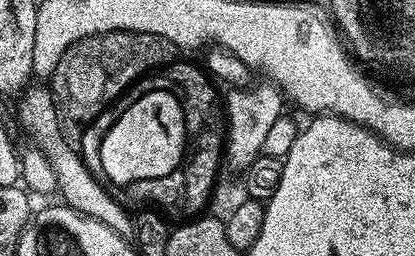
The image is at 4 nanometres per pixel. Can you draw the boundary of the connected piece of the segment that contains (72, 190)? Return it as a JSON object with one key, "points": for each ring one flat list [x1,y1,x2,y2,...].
{"points":[[30,85,25,88,19,102,21,102,21,119,25,122,26,133,33,135,32,142,45,154,47,161,51,161,51,169,55,169,56,194,65,198,62,199,64,206,75,209,95,221,103,221,103,225,107,225,107,229,113,229,115,233,126,237,132,236,133,220,130,212,125,212,121,208,120,201,112,199,105,192,106,184,97,180,88,171,87,165,81,159,80,150,72,142,69,144,65,140,65,135,61,132,63,120,58,114,50,88,45,85]]}

